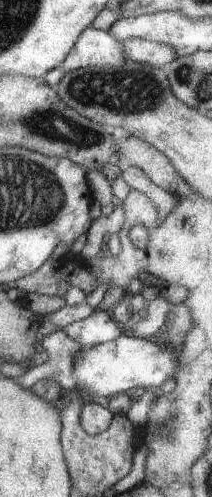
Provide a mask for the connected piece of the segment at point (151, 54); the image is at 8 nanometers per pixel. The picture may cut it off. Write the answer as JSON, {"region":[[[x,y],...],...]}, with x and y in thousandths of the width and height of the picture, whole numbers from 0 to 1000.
{"region":[[[599,78],[575,82],[571,89],[580,89],[599,123],[759,137],[774,129],[797,129],[797,125],[835,117],[807,93],[684,78]]]}

